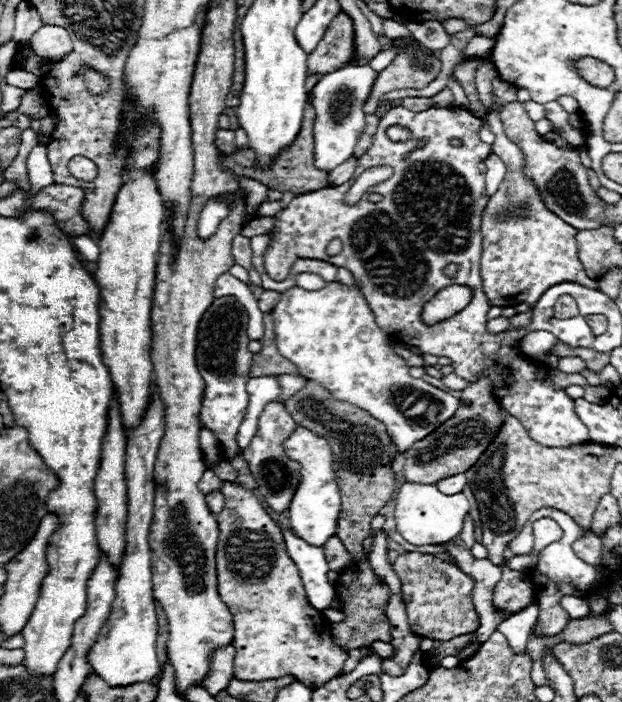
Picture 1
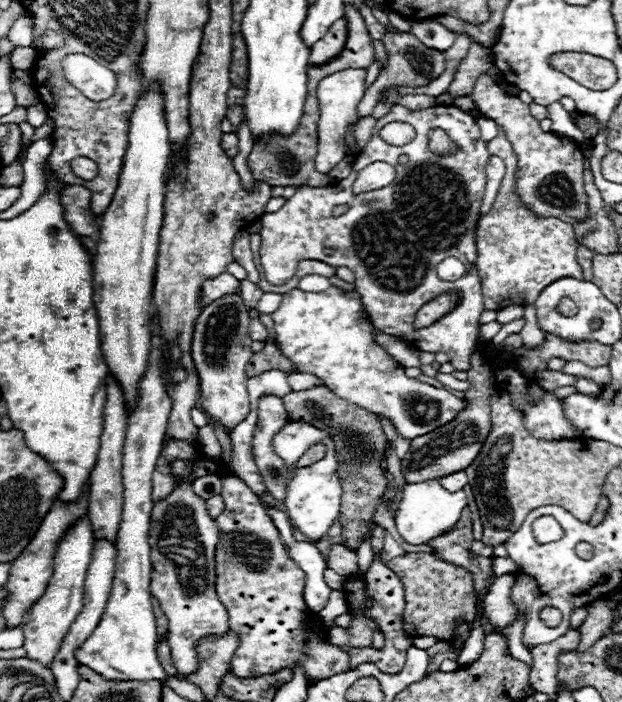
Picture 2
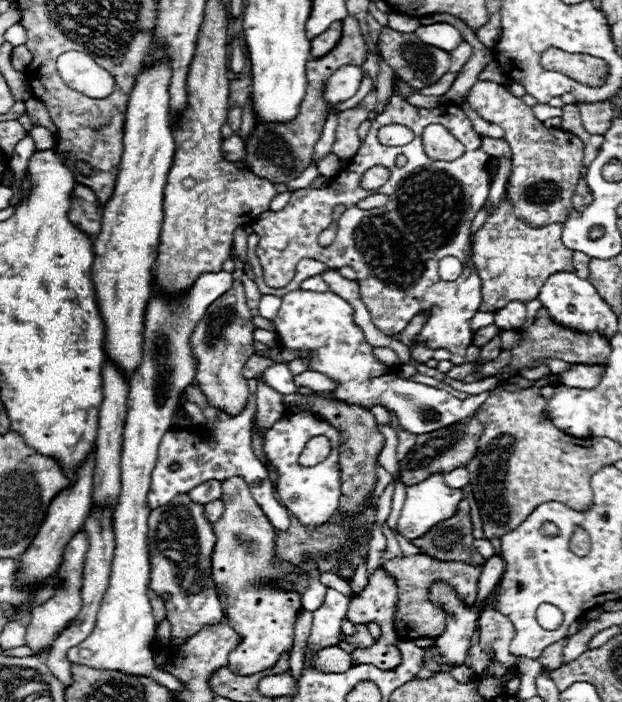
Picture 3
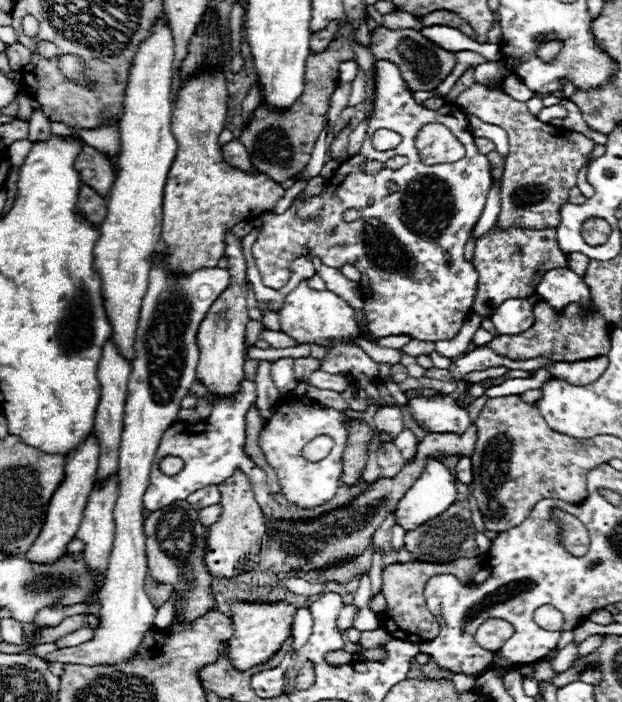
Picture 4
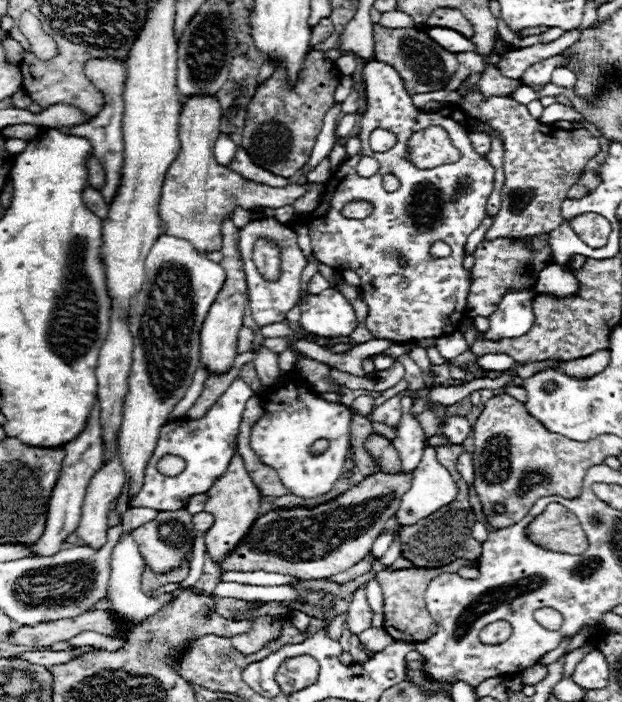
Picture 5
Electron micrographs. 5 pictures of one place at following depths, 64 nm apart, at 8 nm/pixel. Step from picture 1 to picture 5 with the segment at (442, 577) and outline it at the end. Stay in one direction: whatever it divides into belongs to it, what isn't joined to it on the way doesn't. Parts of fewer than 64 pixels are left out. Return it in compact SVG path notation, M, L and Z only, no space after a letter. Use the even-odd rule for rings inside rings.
M454 560L452 564L446 564L442 568L404 568L404 570L380 570L376 574L376 578L380 580L382 586L382 596L384 596L384 630L394 638L394 640L404 640L404 642L424 642L428 640L436 630L436 622L432 622L432 616L426 610L426 602L424 602L424 588L428 586L428 582L442 574L442 572L458 572L464 566L472 566L476 568L478 560Z

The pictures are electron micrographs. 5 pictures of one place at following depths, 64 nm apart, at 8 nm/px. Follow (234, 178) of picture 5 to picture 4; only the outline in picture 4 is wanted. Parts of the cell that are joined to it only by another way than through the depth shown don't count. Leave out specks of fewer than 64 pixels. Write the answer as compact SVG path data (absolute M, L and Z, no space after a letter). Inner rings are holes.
M208 68L190 80L184 82L180 90L178 102L174 104L172 116L172 132L178 142L178 152L174 164L168 172L166 188L164 188L164 202L162 202L162 240L164 240L164 266L172 274L190 274L202 266L218 266L218 260L224 256L224 240L226 232L234 228L240 218L254 218L266 210L272 210L274 204L286 194L286 190L266 176L246 174L222 160L222 150L218 144L220 132L224 130L226 122L226 78L218 74L214 68Z

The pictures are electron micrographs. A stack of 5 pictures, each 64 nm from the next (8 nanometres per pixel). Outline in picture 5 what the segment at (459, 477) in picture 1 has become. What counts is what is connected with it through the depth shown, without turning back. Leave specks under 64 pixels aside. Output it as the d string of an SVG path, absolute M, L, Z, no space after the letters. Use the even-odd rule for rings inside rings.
M464 452L458 458L458 472L460 472L460 476L462 476L462 480L466 484L472 484L474 482L474 464L472 464L472 456L468 452Z

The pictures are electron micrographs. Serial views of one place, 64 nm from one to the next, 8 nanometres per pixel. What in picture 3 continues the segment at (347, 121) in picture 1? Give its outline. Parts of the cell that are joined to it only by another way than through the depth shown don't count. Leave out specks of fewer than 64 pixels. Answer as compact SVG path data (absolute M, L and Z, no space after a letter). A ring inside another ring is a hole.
M342 66L338 72L326 80L324 86L324 100L330 104L336 104L338 100L352 98L362 82L362 70L358 66ZM330 152L328 156L324 156L324 158L318 162L318 172L320 172L322 176L334 176L338 162L340 162L340 158L338 158L334 152Z

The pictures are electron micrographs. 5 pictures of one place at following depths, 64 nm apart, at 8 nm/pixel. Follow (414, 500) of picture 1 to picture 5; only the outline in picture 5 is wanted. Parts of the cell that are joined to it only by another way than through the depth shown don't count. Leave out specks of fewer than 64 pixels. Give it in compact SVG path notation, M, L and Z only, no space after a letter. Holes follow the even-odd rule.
M426 448L414 472L414 480L406 496L402 496L400 510L396 512L400 526L416 524L418 520L434 514L438 508L456 498L456 482L450 472L436 460L434 448Z

